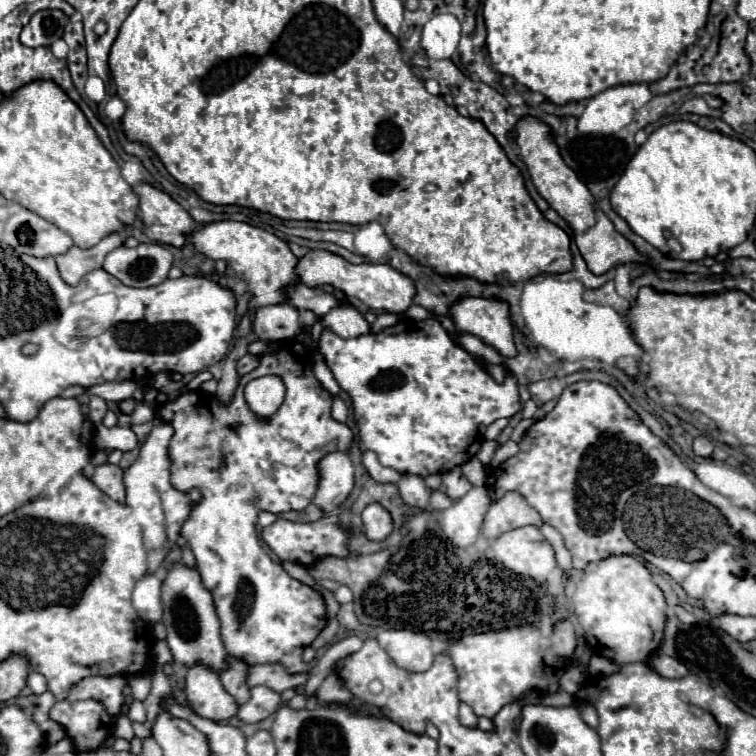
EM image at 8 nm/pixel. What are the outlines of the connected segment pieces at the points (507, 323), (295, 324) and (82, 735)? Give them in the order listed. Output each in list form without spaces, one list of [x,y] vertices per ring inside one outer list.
[[[461,296],[449,306],[449,316],[461,334],[473,334],[481,338],[483,344],[495,348],[503,358],[517,356],[517,348],[513,340],[513,324],[509,316],[509,304],[505,300],[483,298],[483,296]]]
[[[265,306],[255,312],[253,330],[259,336],[259,340],[267,342],[289,342],[299,332],[301,314],[295,306]]]
[[[99,700],[57,702],[51,708],[49,718],[63,726],[77,754],[101,748],[115,728],[115,718],[105,712]]]

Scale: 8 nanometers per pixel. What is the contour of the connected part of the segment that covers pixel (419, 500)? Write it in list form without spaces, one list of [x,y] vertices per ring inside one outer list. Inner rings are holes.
[[[403,474],[399,480],[399,494],[401,498],[419,510],[429,510],[429,500],[431,500],[431,488],[425,484],[421,476],[415,474]]]

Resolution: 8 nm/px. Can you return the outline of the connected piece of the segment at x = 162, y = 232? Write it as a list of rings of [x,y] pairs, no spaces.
[[[139,184],[133,188],[139,196],[139,216],[145,224],[145,234],[159,244],[171,244],[183,248],[189,236],[199,226],[169,194],[149,186]]]

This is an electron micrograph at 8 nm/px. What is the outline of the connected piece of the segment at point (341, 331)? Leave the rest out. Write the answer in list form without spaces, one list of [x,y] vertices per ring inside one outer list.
[[[349,304],[337,306],[327,316],[323,316],[323,326],[343,338],[355,338],[355,336],[367,334],[371,330],[371,326],[363,318],[363,314]]]

